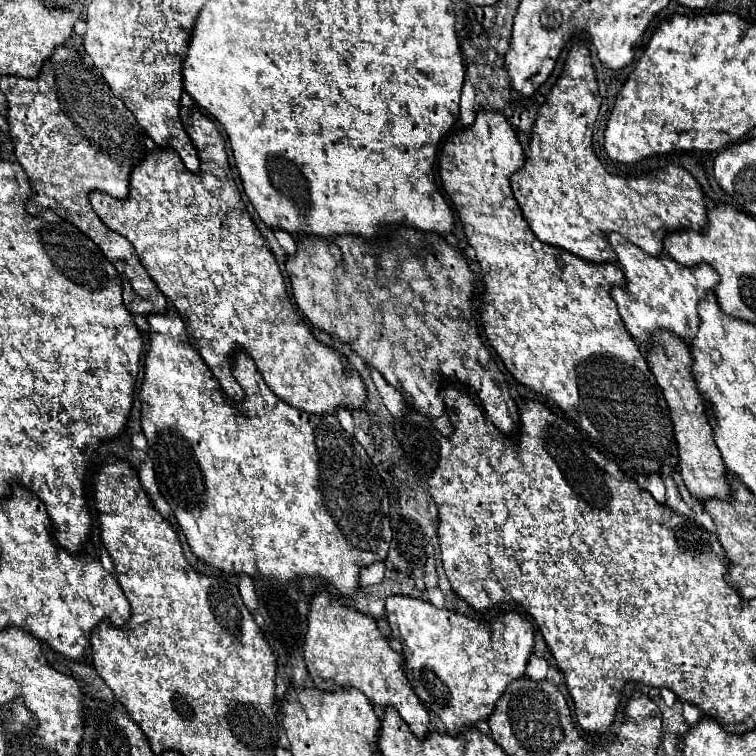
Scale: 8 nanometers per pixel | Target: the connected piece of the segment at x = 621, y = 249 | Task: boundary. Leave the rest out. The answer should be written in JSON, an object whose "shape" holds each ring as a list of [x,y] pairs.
{"shape":[[[619,233],[609,235],[609,243],[615,249],[619,257],[619,265],[625,271],[627,285],[625,287],[613,287],[611,297],[619,305],[619,313],[623,317],[623,323],[635,343],[651,353],[653,343],[651,335],[657,331],[669,331],[675,337],[683,339],[687,345],[691,345],[691,339],[695,337],[699,329],[699,317],[697,317],[697,305],[703,301],[719,283],[719,275],[709,269],[709,265],[697,265],[697,267],[683,267],[681,263],[669,259],[669,255],[653,257],[639,249],[637,245],[625,241]]]}

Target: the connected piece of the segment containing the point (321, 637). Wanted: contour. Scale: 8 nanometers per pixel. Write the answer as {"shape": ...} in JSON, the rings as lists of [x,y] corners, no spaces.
{"shape":[[[317,591],[311,601],[309,627],[305,635],[305,663],[317,689],[331,693],[351,687],[359,689],[371,701],[371,705],[379,709],[397,709],[415,737],[423,739],[431,731],[429,713],[403,673],[403,655],[391,649],[375,619],[341,605],[327,591]]]}

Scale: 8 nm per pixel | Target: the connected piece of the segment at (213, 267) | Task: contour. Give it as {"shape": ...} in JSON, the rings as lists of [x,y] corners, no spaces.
{"shape":[[[181,109],[181,119],[197,149],[201,171],[189,173],[179,157],[173,155],[173,151],[157,149],[153,155],[147,155],[139,167],[133,169],[129,197],[125,201],[113,199],[101,191],[93,191],[89,195],[95,213],[109,229],[127,237],[135,247],[139,261],[147,269],[149,277],[183,317],[189,343],[197,347],[199,355],[209,365],[221,389],[231,401],[241,403],[241,399],[245,399],[241,385],[231,373],[233,355],[243,349],[253,357],[271,391],[275,391],[275,395],[287,401],[291,407],[311,415],[335,415],[339,407],[345,407],[349,411],[361,409],[367,403],[367,387],[355,367],[341,353],[319,343],[291,305],[281,269],[251,215],[247,213],[245,203],[241,201],[227,161],[225,141],[217,125],[197,109]]]}

